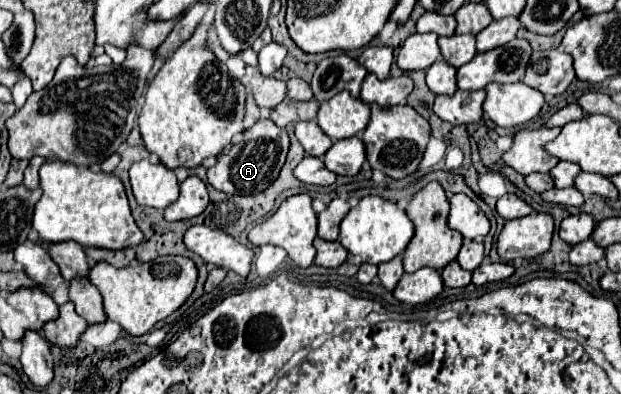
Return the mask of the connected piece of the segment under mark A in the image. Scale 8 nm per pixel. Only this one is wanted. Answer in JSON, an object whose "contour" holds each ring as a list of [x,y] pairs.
{"contour":[[[259,120],[253,128],[243,132],[243,144],[233,144],[227,154],[221,154],[217,158],[217,164],[207,170],[209,184],[225,194],[241,194],[251,196],[267,190],[275,178],[279,176],[279,170],[285,164],[289,152],[289,136],[287,130],[279,128],[273,120]]]}

